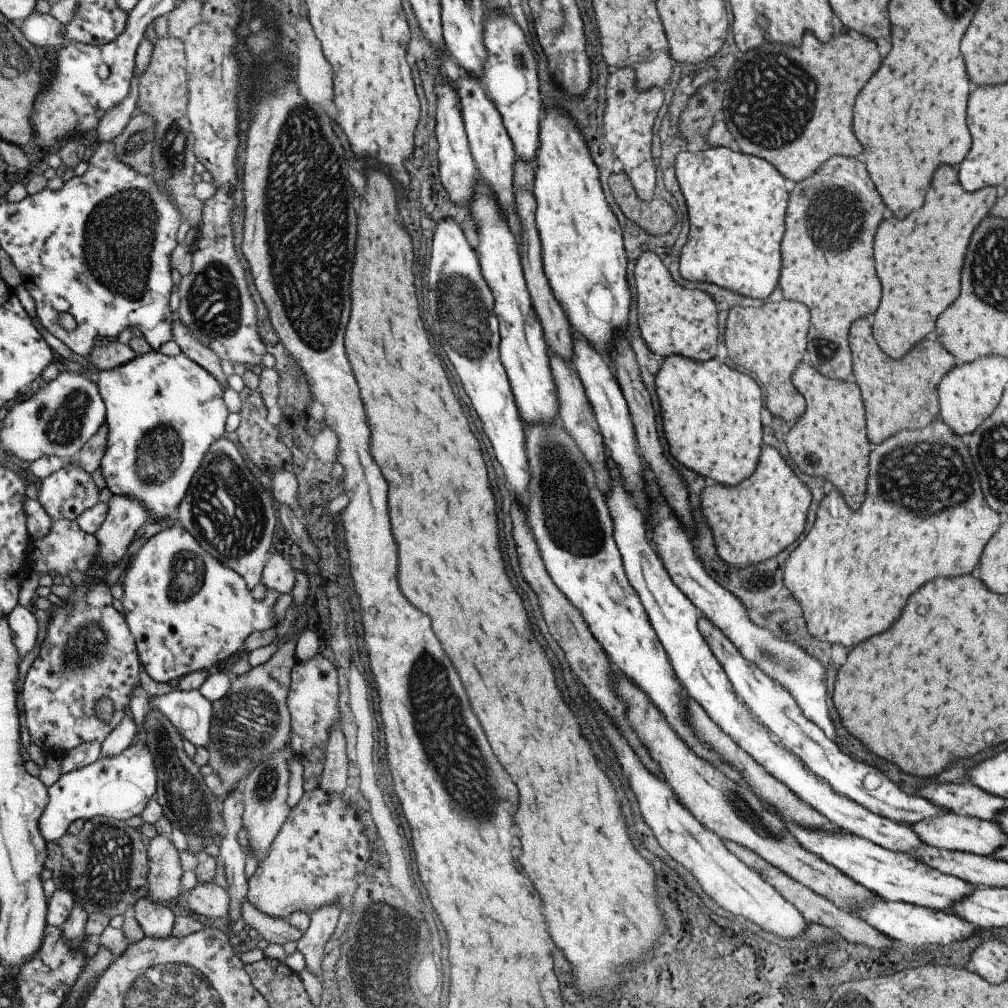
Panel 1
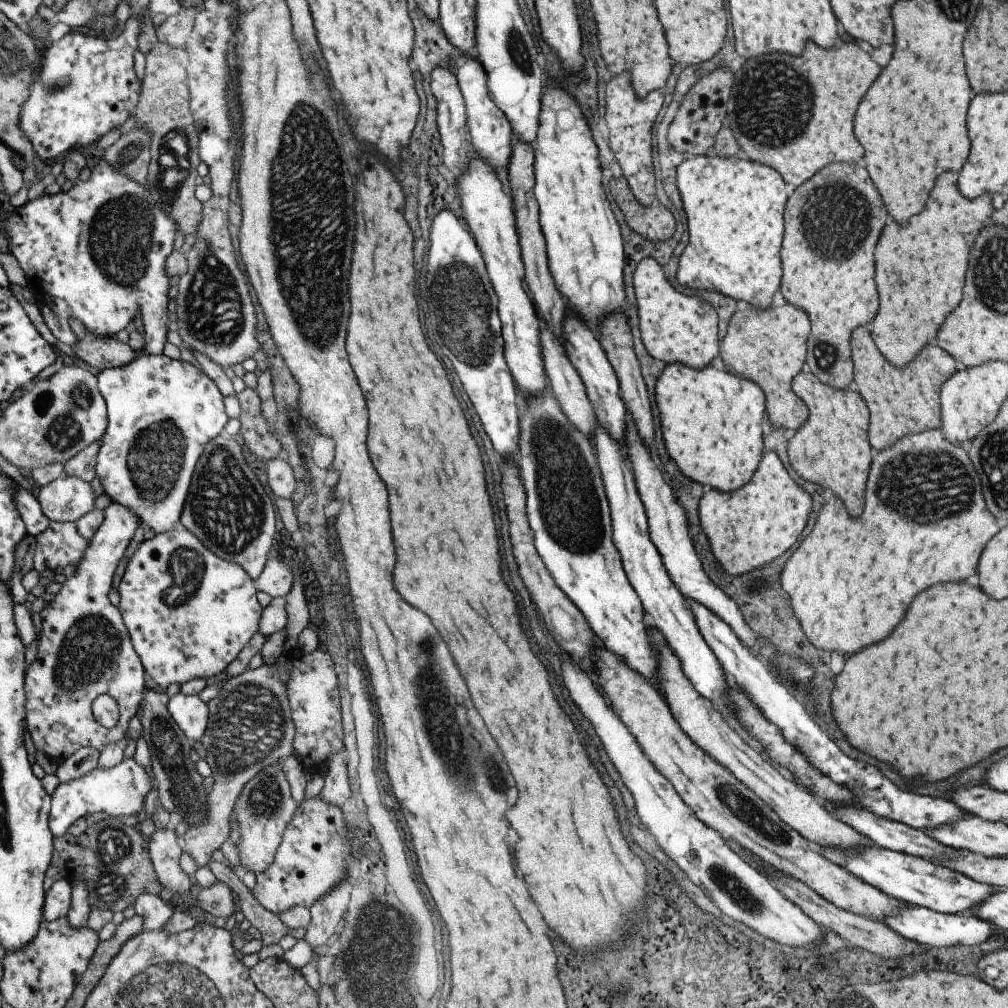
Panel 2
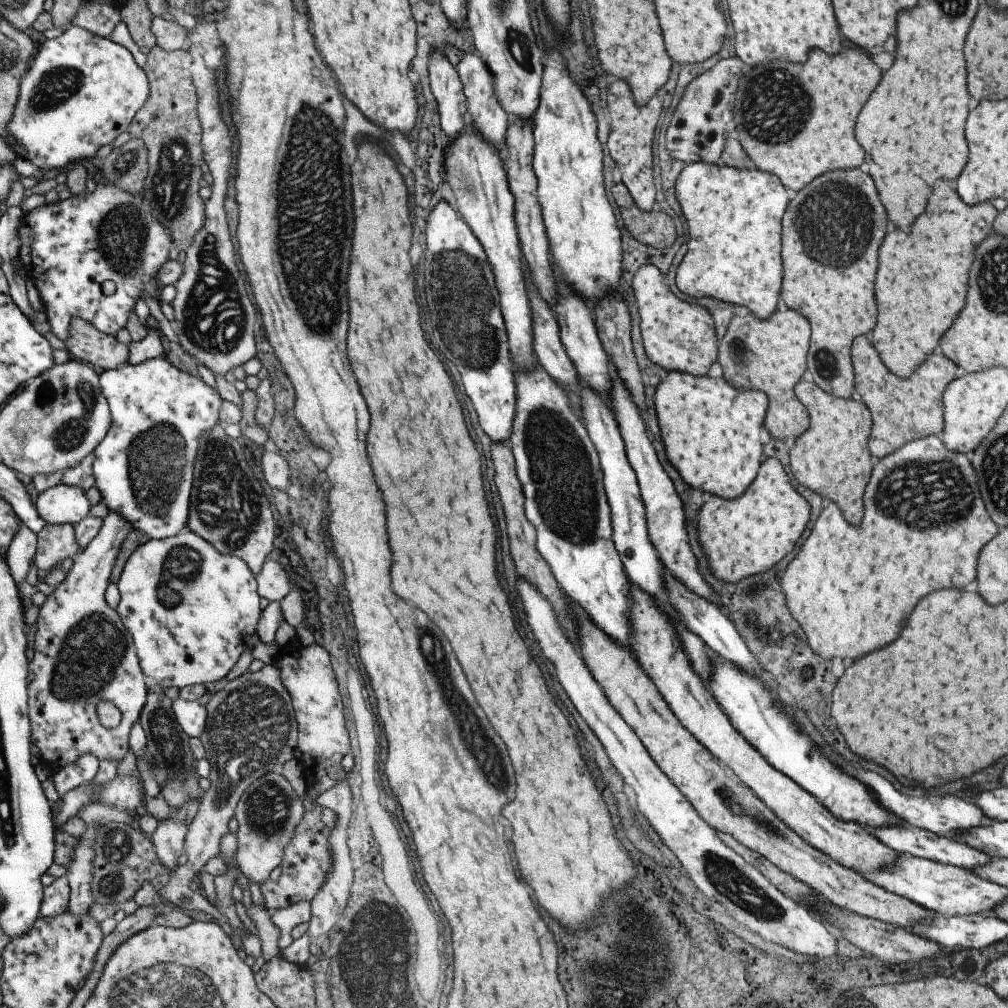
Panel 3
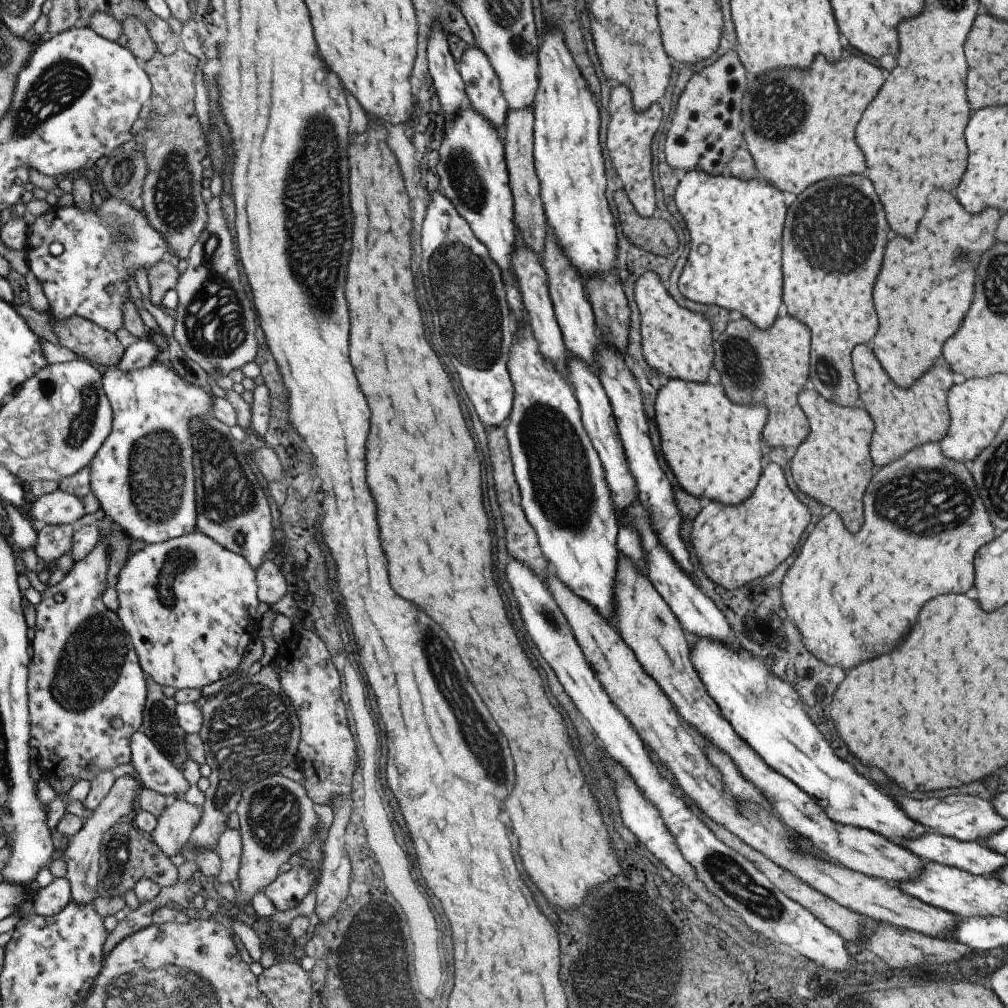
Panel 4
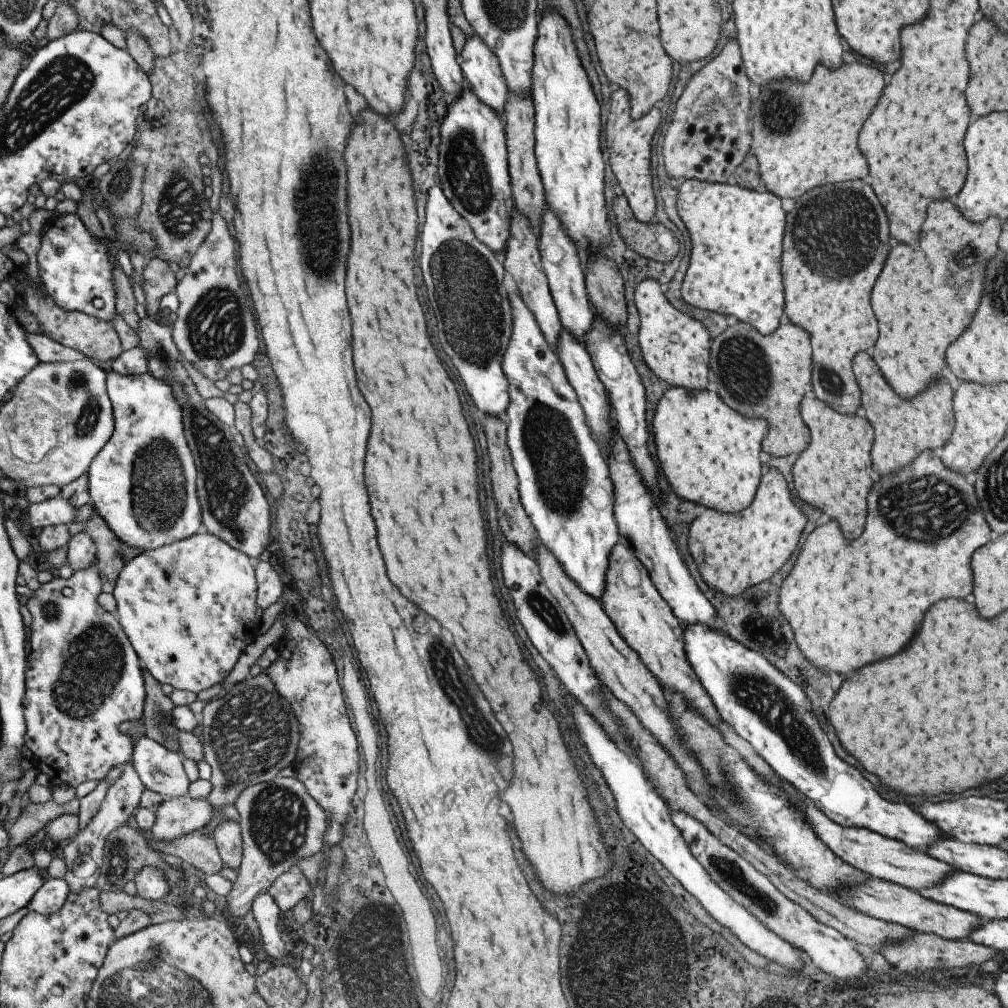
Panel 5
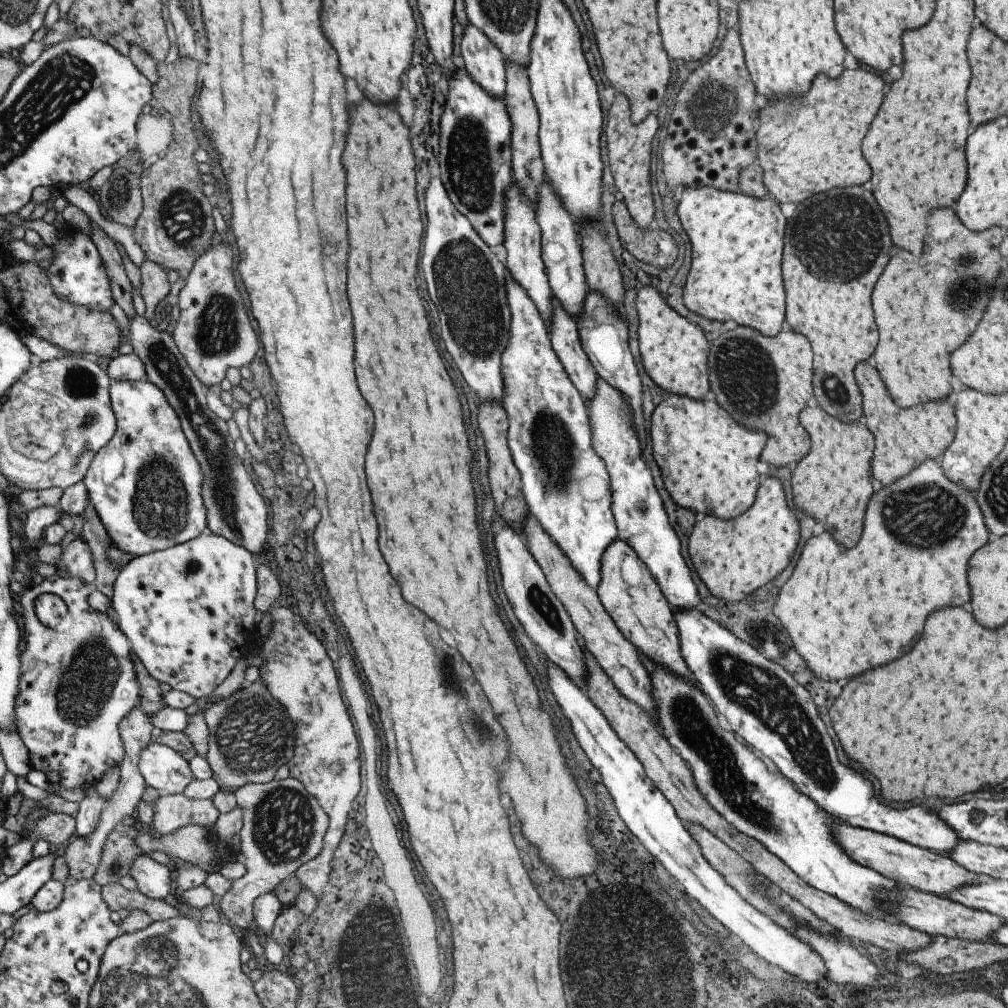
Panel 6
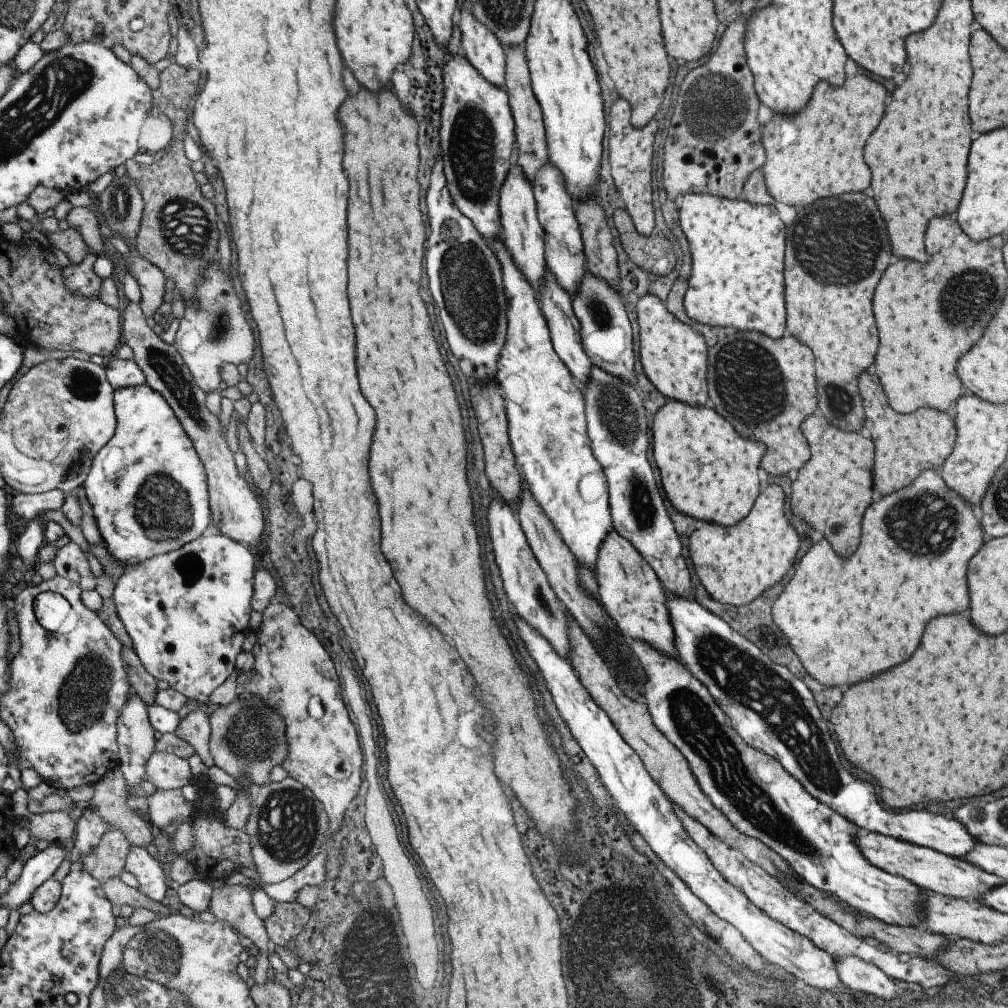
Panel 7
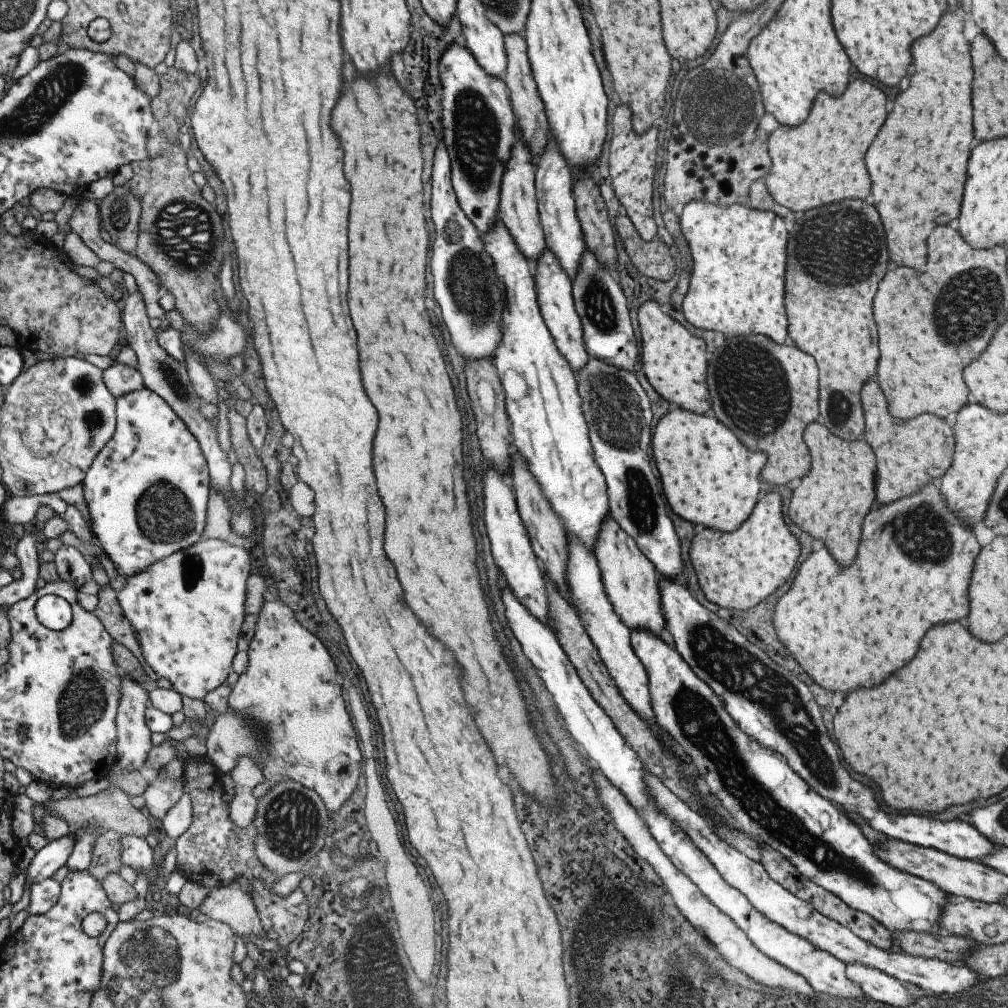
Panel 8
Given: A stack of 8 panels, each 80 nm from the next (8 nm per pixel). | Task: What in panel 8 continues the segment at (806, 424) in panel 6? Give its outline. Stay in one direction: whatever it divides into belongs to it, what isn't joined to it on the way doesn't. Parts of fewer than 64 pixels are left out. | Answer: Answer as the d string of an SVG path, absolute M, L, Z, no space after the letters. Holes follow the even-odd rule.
M819 423L805 428L803 442L809 448L811 470L789 498L789 520L811 538L821 540L839 566L849 566L855 558L861 522L873 502L875 456L867 444L843 442Z

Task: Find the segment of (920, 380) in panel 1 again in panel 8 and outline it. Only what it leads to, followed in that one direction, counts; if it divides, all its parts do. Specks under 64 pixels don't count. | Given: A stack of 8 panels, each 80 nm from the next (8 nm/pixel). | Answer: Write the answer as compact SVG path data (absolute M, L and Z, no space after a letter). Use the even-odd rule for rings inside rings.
M867 382L861 388L861 408L865 412L863 438L871 446L877 460L874 484L875 502L879 506L913 495L933 478L943 476L954 455L952 428L943 420L929 414L921 414L915 420L907 422L891 418L887 414L885 398L873 382Z

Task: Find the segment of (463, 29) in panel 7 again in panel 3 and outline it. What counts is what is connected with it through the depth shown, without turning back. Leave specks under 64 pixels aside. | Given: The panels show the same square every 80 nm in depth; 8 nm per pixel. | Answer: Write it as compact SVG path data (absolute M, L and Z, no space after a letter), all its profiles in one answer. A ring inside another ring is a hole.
M471 50L465 53L454 68L462 84L468 114L473 125L481 136L500 153L504 153L504 136L510 116L501 108L495 93L493 92L493 77L479 54Z

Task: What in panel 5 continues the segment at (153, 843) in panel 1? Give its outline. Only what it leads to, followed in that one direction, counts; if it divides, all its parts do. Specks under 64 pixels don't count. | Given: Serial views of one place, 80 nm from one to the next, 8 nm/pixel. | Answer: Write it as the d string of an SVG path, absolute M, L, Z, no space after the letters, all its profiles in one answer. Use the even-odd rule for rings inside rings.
M185 794L160 802L154 811L154 823L148 836L155 841L168 841L202 829L214 815L214 808L205 799L192 799Z

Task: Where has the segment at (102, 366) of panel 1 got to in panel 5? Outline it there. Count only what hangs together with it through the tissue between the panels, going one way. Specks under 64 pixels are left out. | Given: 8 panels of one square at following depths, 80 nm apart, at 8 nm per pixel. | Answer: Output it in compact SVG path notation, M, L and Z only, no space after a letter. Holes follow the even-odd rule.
M14 267L7 276L7 282L14 288L15 302L27 310L33 318L36 318L38 327L41 328L41 335L53 339L61 346L83 353L87 358L97 360L102 366L107 366L110 361L122 353L119 338L111 323L89 316L84 312L63 310L49 298L45 289L39 287L39 283L31 281L23 268Z

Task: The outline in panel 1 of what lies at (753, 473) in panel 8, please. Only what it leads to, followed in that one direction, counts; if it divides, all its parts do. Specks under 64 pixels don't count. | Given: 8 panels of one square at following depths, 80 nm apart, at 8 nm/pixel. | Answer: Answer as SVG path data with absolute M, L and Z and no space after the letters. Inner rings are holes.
M671 354L671 356L663 358L661 367L655 374L654 390L659 402L661 429L665 434L666 446L669 448L669 452L671 452L673 459L677 460L680 464L683 464L686 468L689 468L690 472L695 472L695 474L691 474L692 476L701 474L701 476L705 476L705 478L709 476L709 478L715 480L717 484L723 484L723 486L735 486L735 484L739 484L741 480L744 481L751 476L751 472L755 470L760 450L763 447L762 425L759 422L759 420L761 420L759 412L761 412L761 404L763 404L763 402L761 401L759 385L747 374L738 372L732 366L731 368L727 368L727 364L729 363L719 362L715 358L709 358L709 360L705 360L704 362L693 362L693 360L687 360L687 358L679 356L679 354Z

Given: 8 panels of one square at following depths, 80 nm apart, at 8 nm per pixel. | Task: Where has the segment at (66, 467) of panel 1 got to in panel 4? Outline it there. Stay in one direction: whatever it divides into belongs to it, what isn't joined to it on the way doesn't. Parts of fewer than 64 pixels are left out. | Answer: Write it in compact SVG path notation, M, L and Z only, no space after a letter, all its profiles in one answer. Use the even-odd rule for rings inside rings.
M53 491L36 498L28 514L44 525L70 525L84 515L83 505L73 493Z

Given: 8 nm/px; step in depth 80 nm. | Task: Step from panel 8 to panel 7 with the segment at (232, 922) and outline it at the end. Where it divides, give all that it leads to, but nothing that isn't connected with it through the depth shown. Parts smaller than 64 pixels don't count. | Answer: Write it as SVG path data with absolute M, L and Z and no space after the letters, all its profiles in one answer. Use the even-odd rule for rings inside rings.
M224 884L219 888L212 889L211 898L208 902L207 911L211 912L218 921L226 922L235 932L239 932L243 936L247 936L254 944L255 951L253 952L257 958L257 964L251 970L254 980L254 985L263 986L269 980L271 973L270 965L268 964L267 954L272 950L273 944L267 936L263 921L255 914L249 888L241 885Z

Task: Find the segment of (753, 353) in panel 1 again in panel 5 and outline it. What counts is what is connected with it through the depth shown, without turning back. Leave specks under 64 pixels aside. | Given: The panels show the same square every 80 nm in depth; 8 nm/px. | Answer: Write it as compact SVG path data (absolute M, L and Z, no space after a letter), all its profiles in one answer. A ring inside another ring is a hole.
M739 321L710 340L708 370L715 376L717 396L737 414L767 422L768 430L760 446L763 457L777 459L799 454L809 444L808 428L797 412L801 398L812 390L812 348L807 336L791 323L779 324L771 334L762 335L750 324Z

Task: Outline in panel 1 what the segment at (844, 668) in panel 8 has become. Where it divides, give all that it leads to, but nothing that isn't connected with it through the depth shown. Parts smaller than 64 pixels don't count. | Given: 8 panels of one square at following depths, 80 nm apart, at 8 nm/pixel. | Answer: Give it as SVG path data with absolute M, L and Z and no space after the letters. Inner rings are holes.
M941 422L929 424L923 430L897 432L895 438L881 442L879 450L875 448L869 456L869 476L865 502L857 512L845 508L837 490L831 490L821 500L813 528L791 550L782 570L782 583L799 605L810 636L845 648L885 632L897 620L907 596L921 584L933 578L969 574L975 568L985 542L999 526L999 516L983 500L967 448Z

